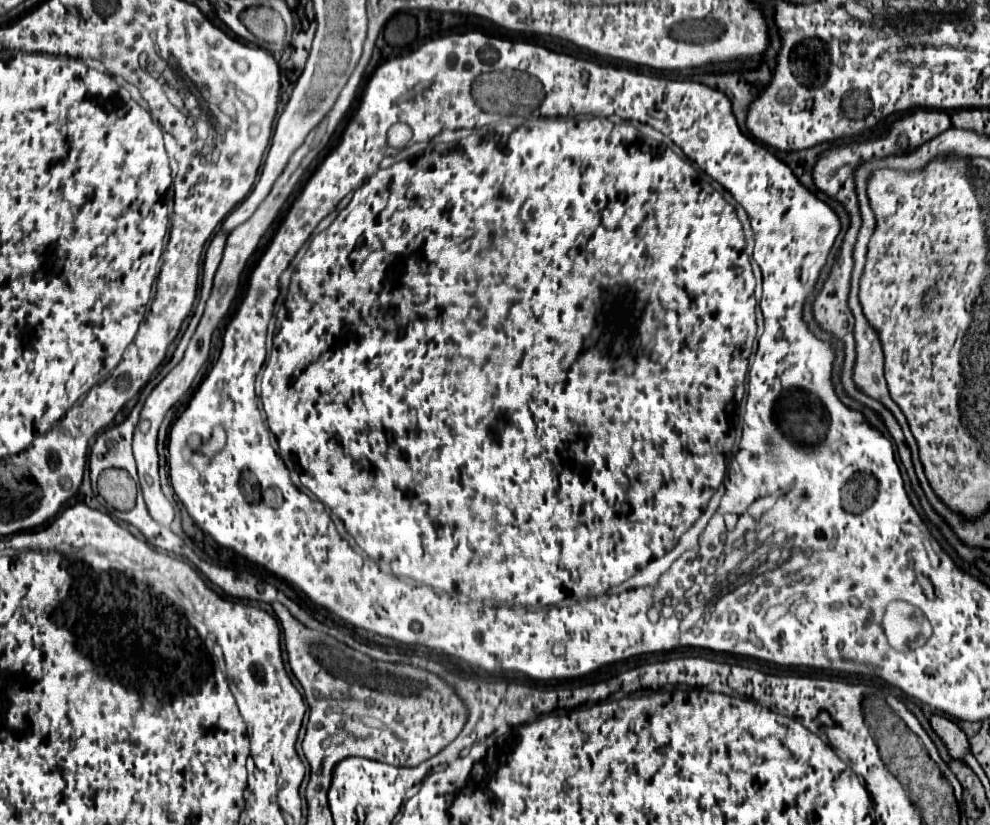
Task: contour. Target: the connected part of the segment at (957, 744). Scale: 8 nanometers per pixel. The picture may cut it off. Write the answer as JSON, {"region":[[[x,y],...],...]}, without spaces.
{"region":[[[934,714],[934,716],[930,718],[930,724],[932,724],[934,732],[946,742],[950,756],[962,760],[962,756],[968,752],[966,734],[964,734],[952,720],[948,720],[946,716],[940,716],[940,714]]]}

